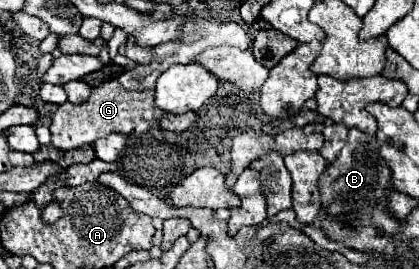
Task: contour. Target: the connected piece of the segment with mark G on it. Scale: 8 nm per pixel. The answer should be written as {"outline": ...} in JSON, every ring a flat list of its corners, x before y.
{"outline":[[116,80,102,82,92,90,88,102,84,104,64,102,58,106,58,110,52,114,52,124,50,124,52,146,60,150,72,150,84,144,92,144,94,140,100,140,112,132,122,132,128,136,142,134,156,120,154,108,156,108,154,92,130,92,120,88]]}

